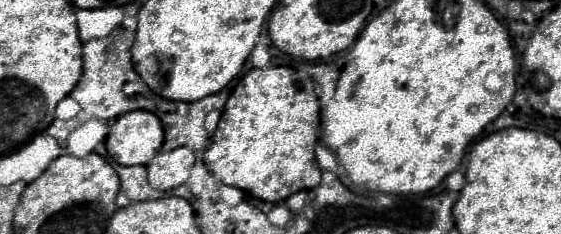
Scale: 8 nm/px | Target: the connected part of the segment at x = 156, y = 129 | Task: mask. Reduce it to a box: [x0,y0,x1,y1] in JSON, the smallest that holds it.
[106,111,164,165]

